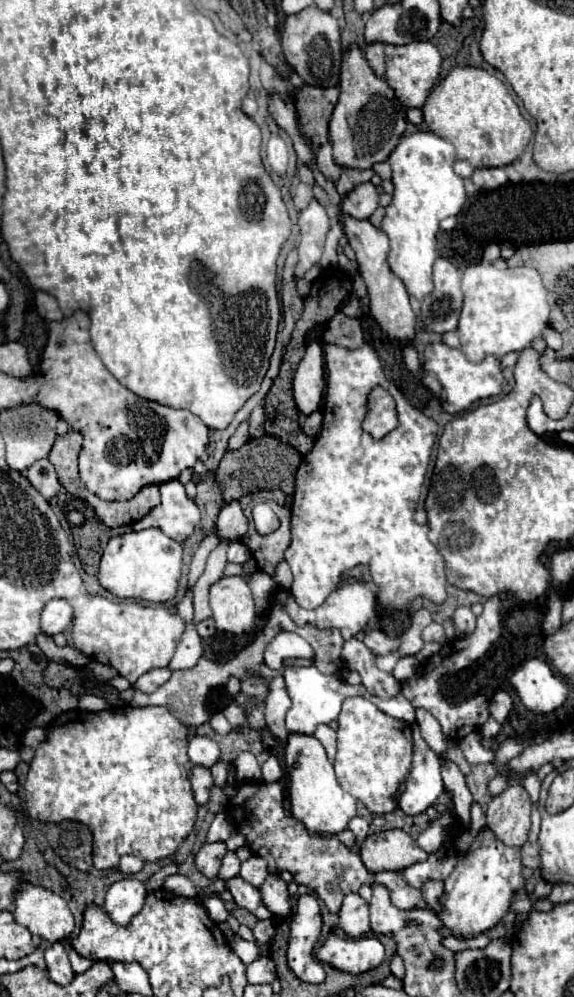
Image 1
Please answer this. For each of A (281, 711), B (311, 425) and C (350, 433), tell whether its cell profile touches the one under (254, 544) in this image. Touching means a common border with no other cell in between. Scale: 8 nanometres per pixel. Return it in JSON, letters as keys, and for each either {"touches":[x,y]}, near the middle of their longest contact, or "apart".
{"A":"apart","B":"apart","C":{"touches":[290,533]}}

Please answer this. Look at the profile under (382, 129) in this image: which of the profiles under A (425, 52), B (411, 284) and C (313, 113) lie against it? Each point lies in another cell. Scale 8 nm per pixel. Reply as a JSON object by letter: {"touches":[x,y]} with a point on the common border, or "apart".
{"A":{"touches":[394,93]},"B":{"touches":[394,148]},"C":{"touches":[332,113]}}

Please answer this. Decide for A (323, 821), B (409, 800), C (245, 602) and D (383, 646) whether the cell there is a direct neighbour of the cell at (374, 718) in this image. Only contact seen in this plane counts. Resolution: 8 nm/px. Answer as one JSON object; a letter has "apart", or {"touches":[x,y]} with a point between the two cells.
{"A":{"touches":[340,785]},"B":{"touches":[412,752]},"C":"apart","D":"apart"}

